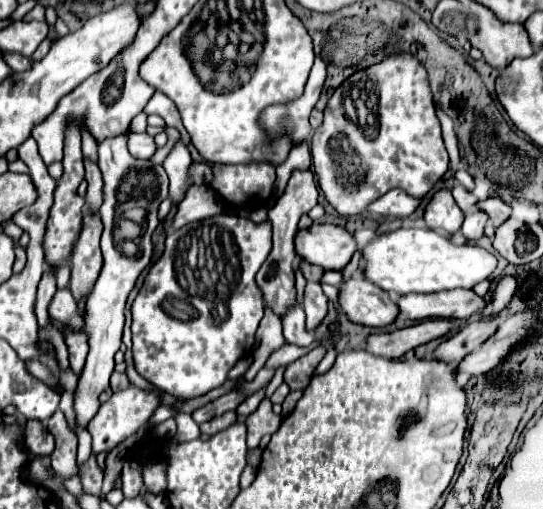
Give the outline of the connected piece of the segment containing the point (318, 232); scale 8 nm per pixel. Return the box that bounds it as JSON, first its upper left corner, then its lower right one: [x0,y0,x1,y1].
[295,223,357,271]

